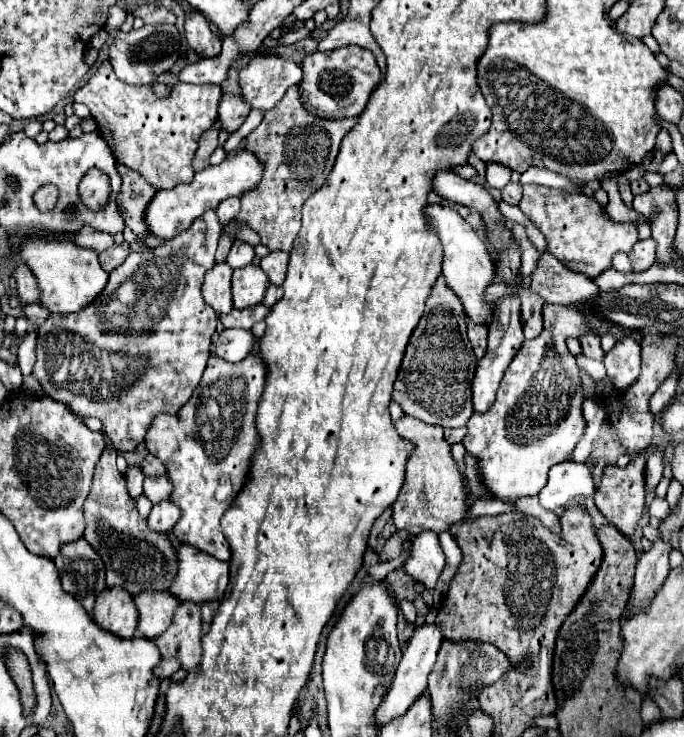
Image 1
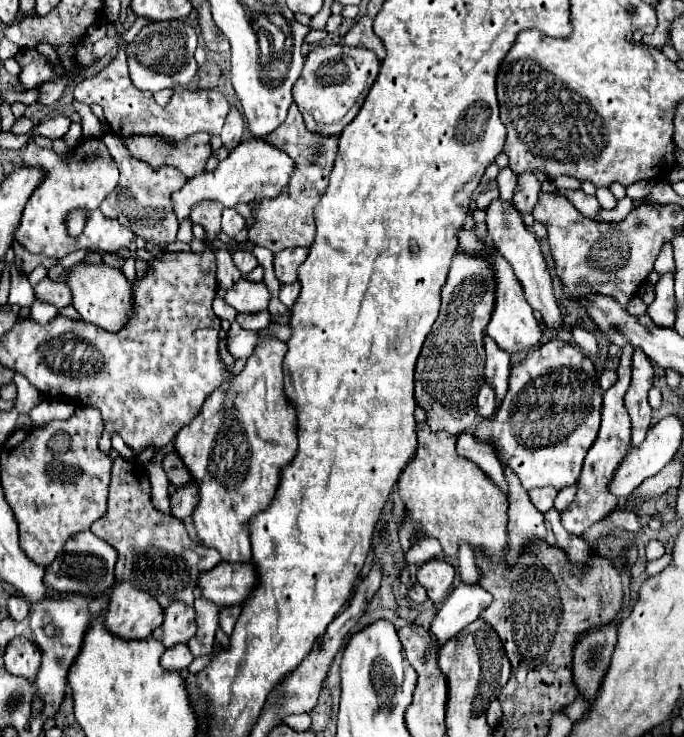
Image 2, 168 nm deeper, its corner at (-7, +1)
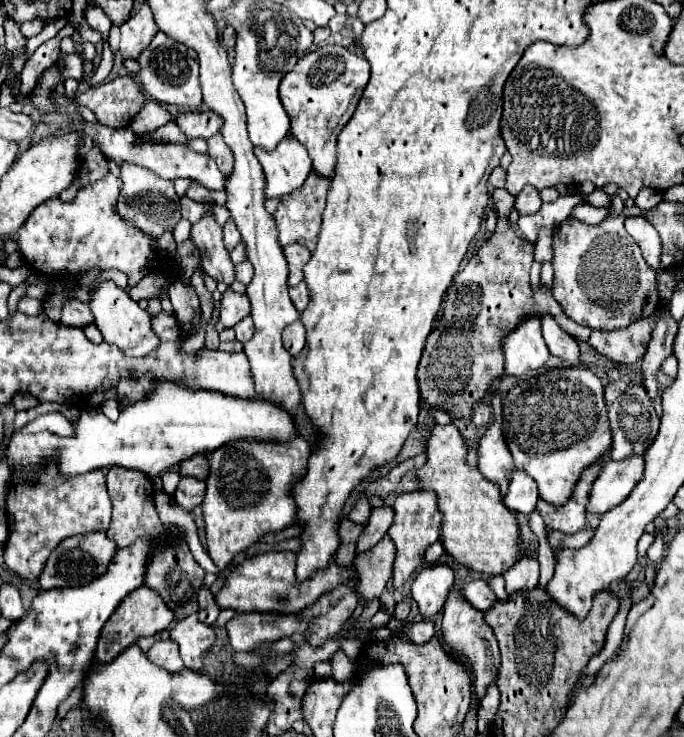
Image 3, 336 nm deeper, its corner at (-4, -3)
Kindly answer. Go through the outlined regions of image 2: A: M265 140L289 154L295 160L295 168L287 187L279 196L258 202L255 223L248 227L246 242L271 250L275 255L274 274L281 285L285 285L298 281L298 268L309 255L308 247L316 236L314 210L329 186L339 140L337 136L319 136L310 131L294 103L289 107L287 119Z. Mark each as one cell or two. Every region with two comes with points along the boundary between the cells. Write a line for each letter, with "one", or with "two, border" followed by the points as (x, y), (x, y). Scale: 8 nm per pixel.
A: two, border (307, 247), (287, 247), (274, 254)

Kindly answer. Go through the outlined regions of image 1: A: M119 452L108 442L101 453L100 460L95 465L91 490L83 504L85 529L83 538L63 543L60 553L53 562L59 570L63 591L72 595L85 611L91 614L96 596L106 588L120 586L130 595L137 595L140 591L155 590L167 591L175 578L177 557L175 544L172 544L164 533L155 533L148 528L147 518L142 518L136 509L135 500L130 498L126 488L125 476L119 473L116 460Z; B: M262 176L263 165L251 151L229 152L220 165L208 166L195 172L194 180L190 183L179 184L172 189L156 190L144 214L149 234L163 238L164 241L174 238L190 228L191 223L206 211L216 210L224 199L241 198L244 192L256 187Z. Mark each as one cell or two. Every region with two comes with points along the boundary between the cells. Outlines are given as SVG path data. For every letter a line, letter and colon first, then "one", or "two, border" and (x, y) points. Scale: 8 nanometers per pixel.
A: two, border (82, 538), (100, 557), (104, 568), (104, 582), (107, 587)
B: one

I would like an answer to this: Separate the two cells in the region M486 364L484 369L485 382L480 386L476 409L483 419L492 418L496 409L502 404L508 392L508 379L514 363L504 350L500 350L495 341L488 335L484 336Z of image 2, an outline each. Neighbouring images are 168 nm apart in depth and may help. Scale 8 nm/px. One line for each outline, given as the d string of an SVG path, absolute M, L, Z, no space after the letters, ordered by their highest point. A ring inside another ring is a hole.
M488 335L484 336L486 364L484 369L485 382L495 391L496 407L502 404L508 392L508 379L514 363L504 350L500 350L495 341Z
M486 382L480 386L478 398L476 399L478 416L483 419L490 419L496 413L495 391Z

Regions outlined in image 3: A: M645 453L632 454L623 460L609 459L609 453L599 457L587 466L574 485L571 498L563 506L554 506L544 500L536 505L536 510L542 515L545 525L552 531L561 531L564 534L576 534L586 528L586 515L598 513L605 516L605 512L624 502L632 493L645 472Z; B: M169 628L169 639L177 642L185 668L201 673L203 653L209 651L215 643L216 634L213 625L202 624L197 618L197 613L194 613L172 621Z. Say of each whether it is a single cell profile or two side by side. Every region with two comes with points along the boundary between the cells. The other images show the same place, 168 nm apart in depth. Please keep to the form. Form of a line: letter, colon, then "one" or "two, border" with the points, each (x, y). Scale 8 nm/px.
A: two, border (609, 459), (602, 465), (591, 484), (585, 505), (588, 512)
B: one

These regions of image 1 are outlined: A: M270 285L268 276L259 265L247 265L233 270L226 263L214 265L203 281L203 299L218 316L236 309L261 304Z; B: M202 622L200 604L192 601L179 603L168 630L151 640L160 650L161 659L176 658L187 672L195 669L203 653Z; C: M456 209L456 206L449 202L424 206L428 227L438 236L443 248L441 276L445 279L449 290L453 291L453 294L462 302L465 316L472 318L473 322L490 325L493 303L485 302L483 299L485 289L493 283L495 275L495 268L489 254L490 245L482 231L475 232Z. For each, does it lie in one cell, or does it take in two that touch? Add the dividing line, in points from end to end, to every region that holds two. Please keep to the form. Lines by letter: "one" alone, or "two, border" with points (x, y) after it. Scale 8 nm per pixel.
A: two, border (233, 270), (230, 279), (230, 292), (232, 304), (235, 307)
B: one
C: one

